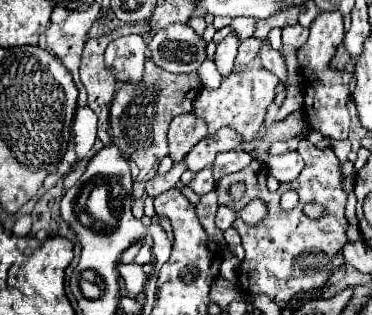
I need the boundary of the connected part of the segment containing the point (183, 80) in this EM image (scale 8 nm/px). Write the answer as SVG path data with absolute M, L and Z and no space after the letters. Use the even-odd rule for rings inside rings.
M147 59L141 85L139 87L121 87L115 93L115 97L113 97L111 105L109 105L109 125L111 125L111 133L113 133L113 145L117 145L119 151L129 153L131 159L139 167L139 175L133 181L133 199L141 199L145 195L145 183L149 179L153 179L153 175L157 175L159 163L167 157L167 129L169 129L169 123L177 115L191 113L193 99L199 95L199 91L201 91L201 83L199 83L197 73L175 75L175 73L169 73L169 71L157 67L151 59Z

